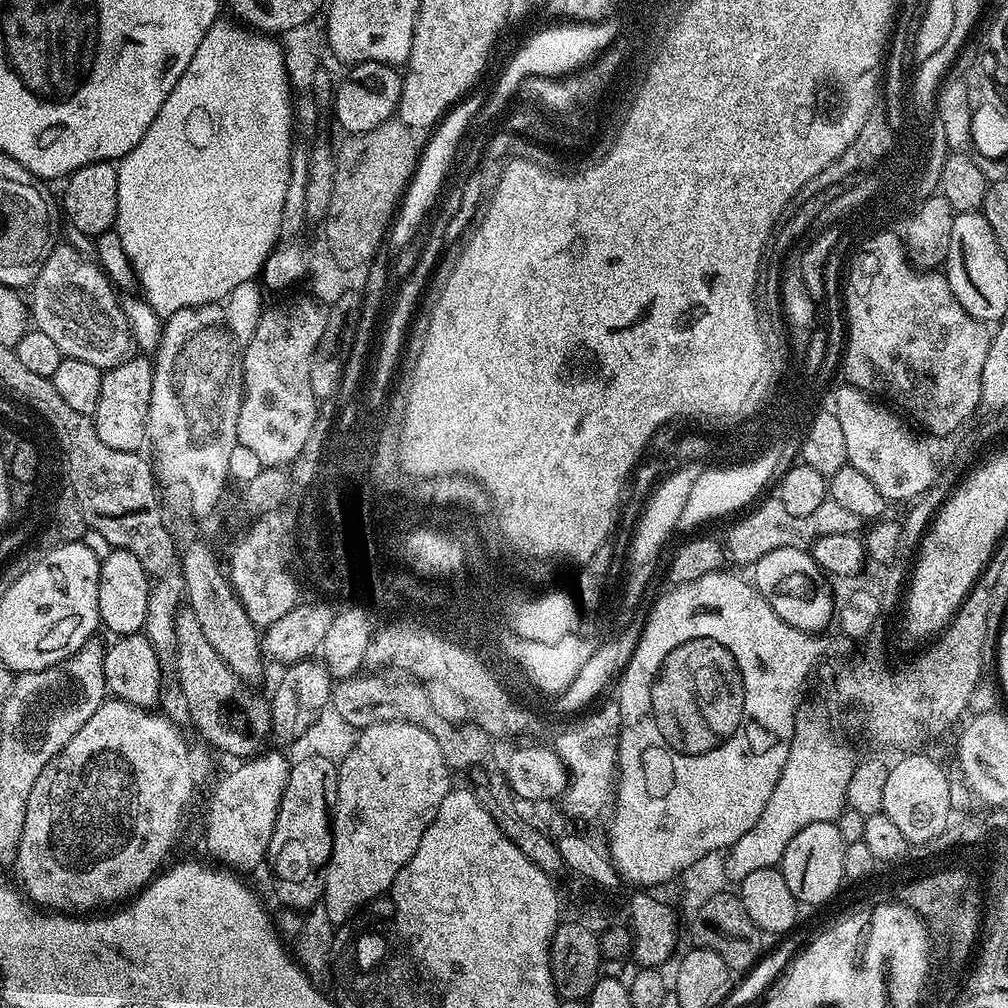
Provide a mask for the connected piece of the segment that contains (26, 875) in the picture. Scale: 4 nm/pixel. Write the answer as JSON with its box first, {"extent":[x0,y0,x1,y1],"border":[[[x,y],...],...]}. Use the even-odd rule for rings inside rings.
{"extent":[14,698,204,910],"border":[[[108,698],[105,699],[104,705],[94,710],[90,722],[86,722],[86,726],[82,726],[82,730],[78,730],[78,734],[70,738],[70,742],[66,742],[64,749],[50,761],[46,770],[38,774],[34,782],[34,790],[30,790],[30,798],[26,798],[26,822],[22,822],[22,838],[14,865],[14,871],[20,875],[19,887],[33,905],[45,910],[104,910],[127,901],[161,871],[165,863],[163,860],[167,858],[168,851],[171,850],[172,843],[180,832],[184,811],[187,810],[196,787],[204,780],[204,752],[200,748],[191,748],[187,738],[180,732],[183,731],[178,725],[163,714],[157,714],[147,708],[139,708],[119,698]]]}

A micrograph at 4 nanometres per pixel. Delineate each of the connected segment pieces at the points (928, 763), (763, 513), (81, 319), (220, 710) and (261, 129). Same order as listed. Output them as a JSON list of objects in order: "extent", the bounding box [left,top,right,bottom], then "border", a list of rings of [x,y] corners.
[{"extent":[882,754,953,845],"border":[[[904,754],[900,761],[894,763],[888,769],[886,787],[882,794],[882,806],[886,818],[906,834],[909,845],[915,840],[924,840],[932,837],[933,833],[940,832],[944,827],[945,816],[948,810],[948,794],[953,781],[949,777],[942,777],[945,765],[936,760],[931,760],[924,754]]]},{"extent":[726,498,862,566],"border":[[[771,498],[765,499],[765,504],[759,504],[757,503],[751,511],[744,514],[749,514],[749,516],[741,515],[739,517],[741,520],[728,532],[726,556],[731,563],[733,560],[736,564],[754,566],[758,558],[762,558],[762,554],[770,554],[770,550],[782,550],[782,546],[794,546],[808,550],[818,538],[847,532],[856,534],[862,528],[862,521],[858,514],[850,514],[846,506],[838,506],[838,502],[830,498],[824,500],[822,506],[818,506],[818,510],[813,510],[811,514],[805,516],[788,513],[786,506],[780,505],[778,501]]]},{"extent":[28,244,132,370],"border":[[[58,244],[52,249],[50,257],[43,263],[42,270],[30,286],[31,292],[32,298],[29,297],[28,307],[33,325],[37,331],[49,335],[49,339],[57,344],[61,357],[89,362],[101,370],[120,365],[129,357],[132,350],[131,332],[128,320],[122,314],[115,287],[93,261],[85,260],[72,247]]]},{"extent":[174,607,271,758],"border":[[[181,607],[174,620],[174,634],[177,635],[177,662],[174,676],[179,680],[182,693],[186,694],[190,710],[191,727],[200,731],[202,739],[213,744],[220,752],[229,752],[238,758],[251,758],[257,755],[269,743],[271,734],[271,706],[256,693],[257,689],[245,684],[222,658],[218,658],[218,650],[206,642],[206,634],[202,634],[202,626],[198,618],[194,618],[191,608]]]},{"extent":[114,22,294,318],"border":[[[217,22],[212,25],[210,31],[202,38],[202,42],[198,42],[198,50],[194,50],[194,58],[190,58],[190,66],[182,70],[182,78],[178,78],[166,102],[162,102],[162,110],[158,110],[146,134],[142,134],[142,142],[138,142],[138,146],[134,146],[134,150],[130,150],[130,154],[126,154],[116,164],[118,214],[114,231],[122,242],[122,250],[129,264],[132,265],[132,272],[136,276],[139,291],[145,302],[162,318],[173,316],[183,308],[197,308],[221,300],[223,296],[230,294],[230,290],[234,290],[234,286],[255,281],[261,275],[266,258],[280,240],[282,206],[286,197],[287,183],[290,182],[291,154],[294,147],[293,88],[289,84],[288,72],[284,65],[283,47],[277,41],[275,44],[272,41],[275,39],[267,35],[253,34],[235,23],[232,24]]]}]

